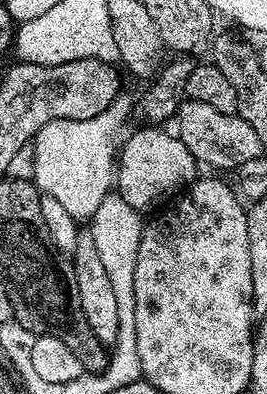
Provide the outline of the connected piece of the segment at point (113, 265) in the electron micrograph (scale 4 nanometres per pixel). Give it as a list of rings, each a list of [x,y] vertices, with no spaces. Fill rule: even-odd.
[[[119,193],[104,197],[102,207],[98,207],[95,217],[91,218],[90,228],[94,243],[98,243],[98,255],[106,266],[106,275],[114,287],[114,296],[118,302],[118,327],[122,331],[135,330],[134,323],[134,267],[138,263],[138,243],[142,239],[145,222],[140,221],[141,210],[130,207]]]

